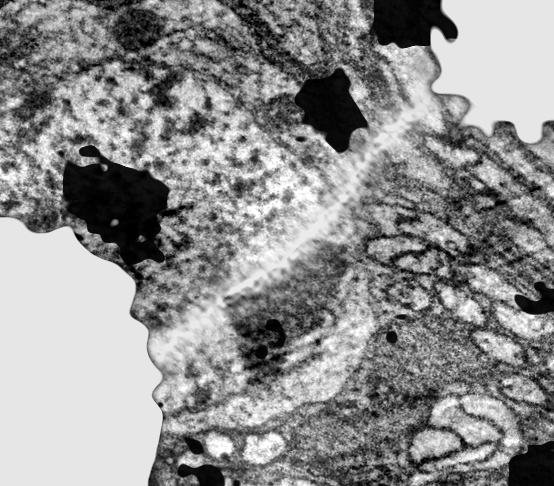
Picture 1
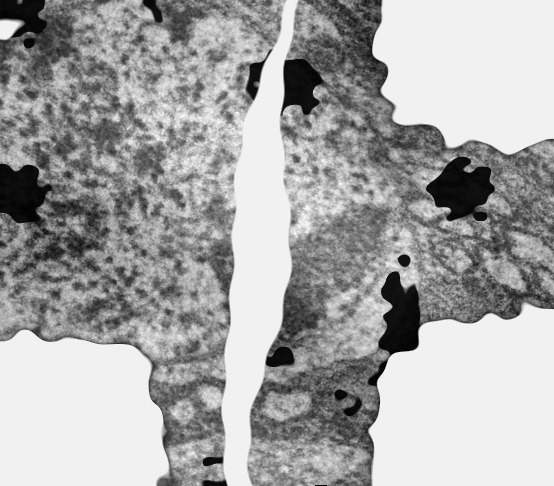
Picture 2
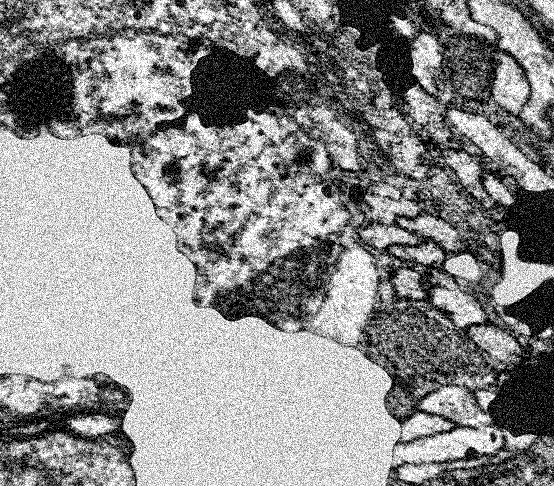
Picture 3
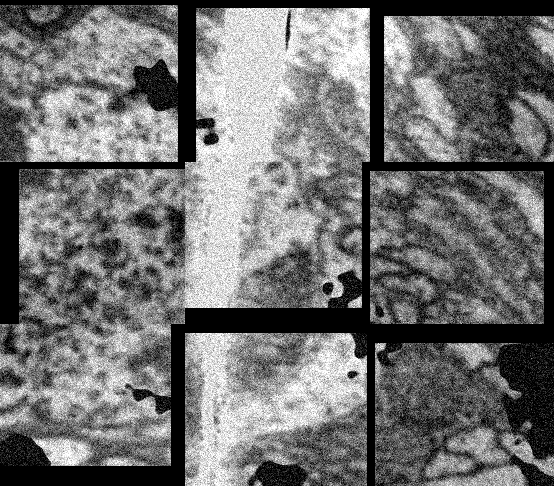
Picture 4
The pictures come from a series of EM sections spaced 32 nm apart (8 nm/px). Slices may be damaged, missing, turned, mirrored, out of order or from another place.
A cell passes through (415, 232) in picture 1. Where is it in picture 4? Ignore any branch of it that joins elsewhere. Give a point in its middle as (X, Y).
(422, 260)

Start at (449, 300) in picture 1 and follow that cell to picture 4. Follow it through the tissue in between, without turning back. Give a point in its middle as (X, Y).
(469, 351)

